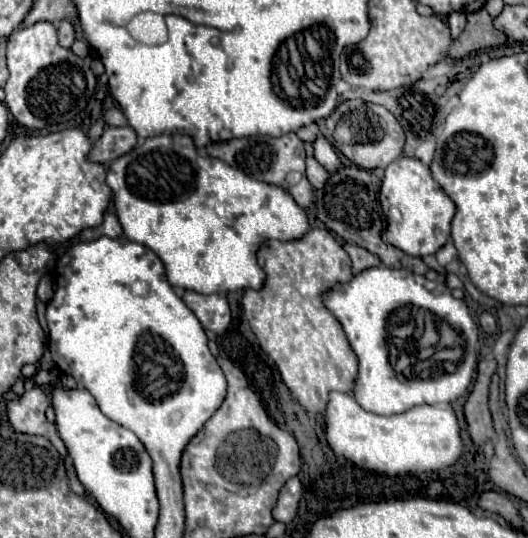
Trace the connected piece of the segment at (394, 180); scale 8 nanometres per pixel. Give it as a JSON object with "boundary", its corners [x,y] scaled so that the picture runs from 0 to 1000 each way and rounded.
{"boundary":[[[756,292],[733,307],[725,344],[722,344],[722,385],[733,407],[733,429],[725,429],[725,448],[756,459],[759,467],[805,478],[824,474],[854,433],[854,407],[862,400],[858,370],[835,351],[835,344],[816,329],[813,307],[786,292]]]}

